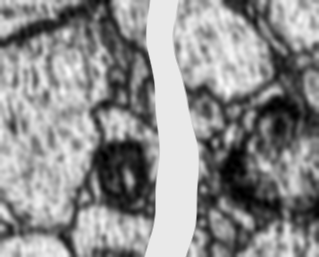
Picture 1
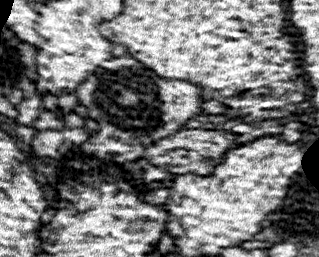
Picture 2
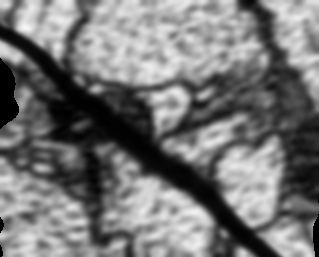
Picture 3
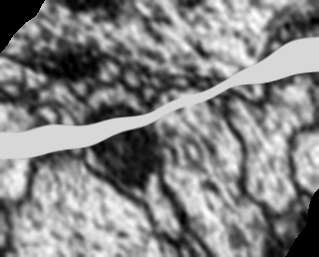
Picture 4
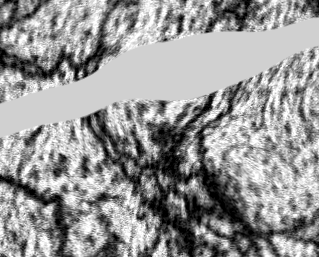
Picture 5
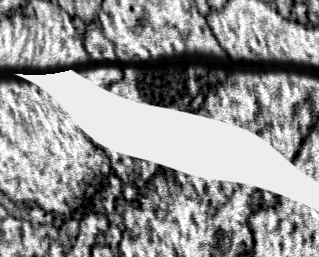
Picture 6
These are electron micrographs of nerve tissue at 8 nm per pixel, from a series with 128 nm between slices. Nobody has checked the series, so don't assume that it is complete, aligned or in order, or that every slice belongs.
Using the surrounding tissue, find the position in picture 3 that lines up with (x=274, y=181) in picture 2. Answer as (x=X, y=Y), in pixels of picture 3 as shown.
(x=272, y=158)

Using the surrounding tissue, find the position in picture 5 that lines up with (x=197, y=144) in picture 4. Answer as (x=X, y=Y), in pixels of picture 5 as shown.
(x=139, y=112)

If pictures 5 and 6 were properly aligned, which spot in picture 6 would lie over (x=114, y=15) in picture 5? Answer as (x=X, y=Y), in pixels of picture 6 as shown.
(x=214, y=41)

